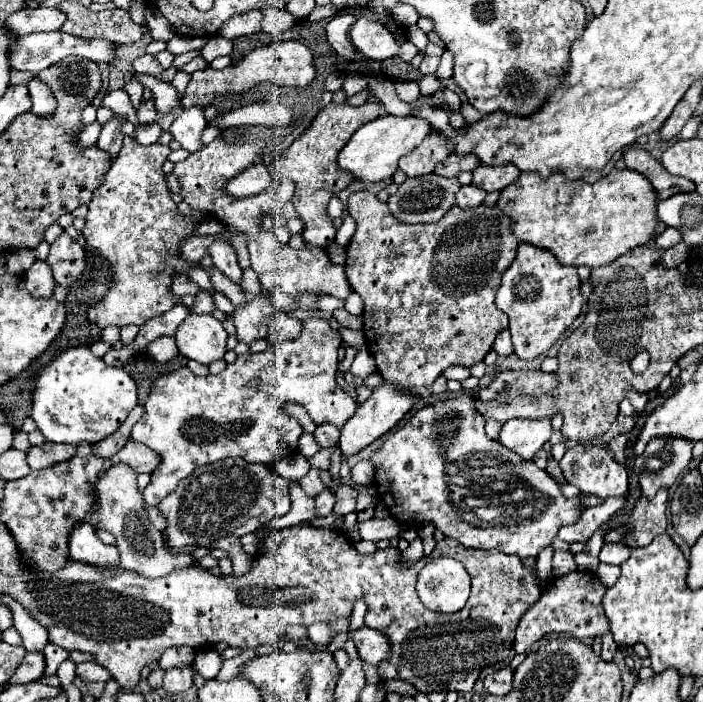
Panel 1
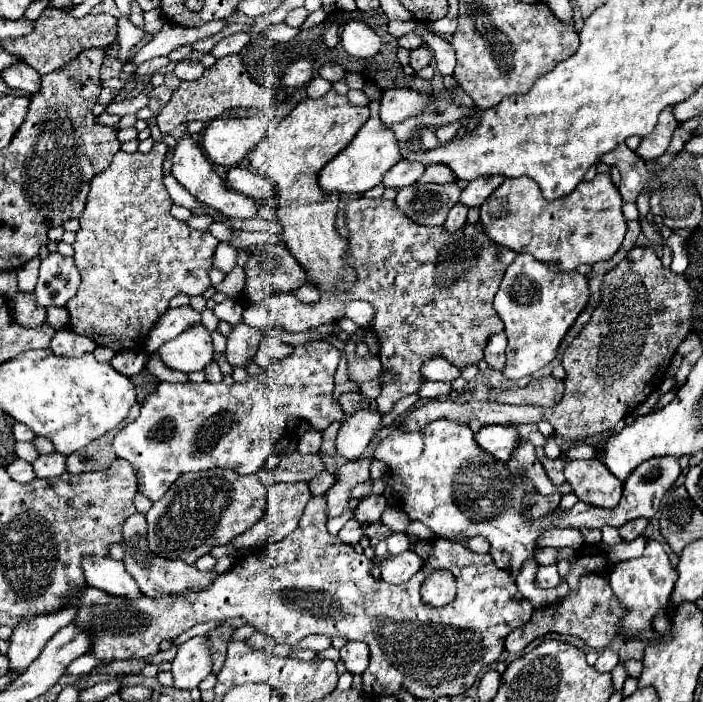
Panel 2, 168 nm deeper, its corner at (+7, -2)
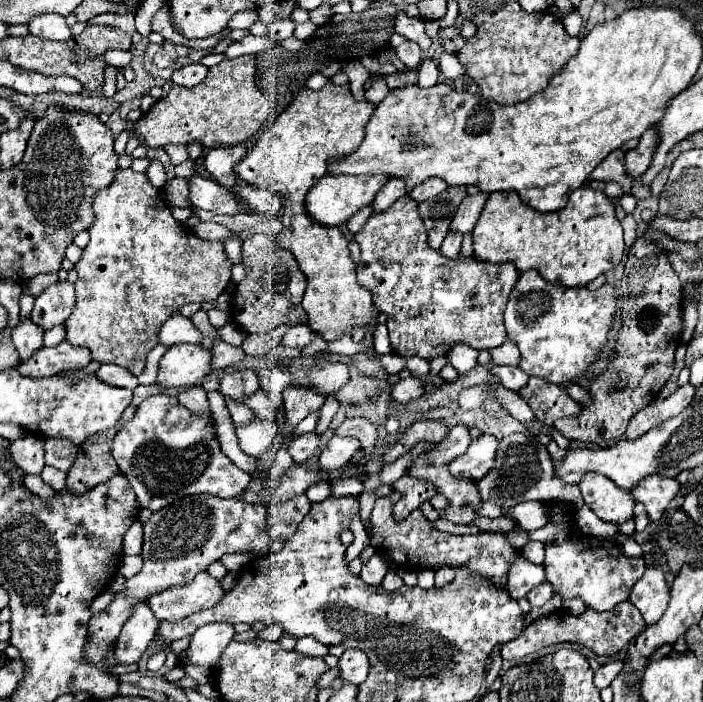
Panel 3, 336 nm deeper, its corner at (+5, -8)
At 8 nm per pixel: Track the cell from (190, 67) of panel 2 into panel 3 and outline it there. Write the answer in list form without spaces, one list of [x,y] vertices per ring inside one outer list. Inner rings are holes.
[[[190,63],[190,65],[184,65],[184,67],[176,69],[170,79],[172,79],[172,83],[182,85],[182,87],[194,87],[194,85],[198,85],[198,83],[204,81],[206,73],[208,73],[206,65],[202,65],[202,63]]]

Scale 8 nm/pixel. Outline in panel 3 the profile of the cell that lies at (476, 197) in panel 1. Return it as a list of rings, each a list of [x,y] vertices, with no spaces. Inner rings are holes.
[[[448,233],[442,247],[440,247],[440,253],[448,259],[454,259],[454,257],[460,257],[460,245],[462,245],[462,233]]]

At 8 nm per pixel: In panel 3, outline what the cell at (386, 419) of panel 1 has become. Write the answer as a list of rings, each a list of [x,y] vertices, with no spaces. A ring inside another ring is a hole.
[[[332,437],[326,447],[318,455],[318,469],[334,475],[344,465],[348,465],[354,457],[354,453],[360,449],[360,441],[354,437]]]

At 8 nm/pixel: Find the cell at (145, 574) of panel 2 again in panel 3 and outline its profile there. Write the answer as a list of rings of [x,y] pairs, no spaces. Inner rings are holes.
[[[206,571],[194,577],[190,585],[168,589],[148,599],[148,605],[158,621],[182,621],[184,617],[216,605],[222,599],[220,581]]]

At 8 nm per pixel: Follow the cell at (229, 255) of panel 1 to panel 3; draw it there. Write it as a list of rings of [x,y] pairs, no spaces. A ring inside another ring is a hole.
[[[238,235],[230,237],[230,239],[224,239],[224,249],[226,249],[226,255],[230,257],[232,263],[240,263],[242,257],[240,257],[240,249],[242,249],[242,239]]]

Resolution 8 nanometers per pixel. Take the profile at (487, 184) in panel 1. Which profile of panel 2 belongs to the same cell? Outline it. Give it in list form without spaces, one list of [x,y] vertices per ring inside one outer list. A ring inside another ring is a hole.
[[[486,175],[486,177],[480,177],[480,179],[474,179],[468,183],[468,187],[462,191],[460,195],[460,203],[464,203],[466,207],[480,207],[488,195],[504,181],[506,177],[502,175]]]

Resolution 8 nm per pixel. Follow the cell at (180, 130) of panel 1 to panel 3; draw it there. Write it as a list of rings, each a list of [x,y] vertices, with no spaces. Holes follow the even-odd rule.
[[[194,175],[190,179],[190,201],[198,209],[206,209],[220,215],[236,215],[246,211],[242,203],[228,189],[200,175]]]

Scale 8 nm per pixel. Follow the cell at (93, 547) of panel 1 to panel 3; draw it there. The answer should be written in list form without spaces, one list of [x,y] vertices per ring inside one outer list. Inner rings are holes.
[[[144,603],[134,605],[134,613],[124,623],[116,643],[116,659],[120,661],[120,665],[138,663],[140,657],[156,639],[156,629],[158,621],[150,611],[150,607]]]

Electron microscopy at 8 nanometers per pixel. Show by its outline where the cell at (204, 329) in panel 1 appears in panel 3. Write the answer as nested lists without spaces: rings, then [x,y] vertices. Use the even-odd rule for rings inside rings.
[[[172,345],[166,351],[166,355],[160,359],[156,383],[164,389],[172,389],[172,387],[186,389],[210,373],[210,359],[212,359],[212,355],[206,349],[202,349],[200,345]]]

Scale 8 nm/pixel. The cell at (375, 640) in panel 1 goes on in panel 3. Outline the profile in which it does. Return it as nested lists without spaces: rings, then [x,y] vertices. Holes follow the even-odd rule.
[[[346,649],[338,659],[338,669],[338,677],[354,685],[360,685],[368,677],[368,657],[358,649]]]

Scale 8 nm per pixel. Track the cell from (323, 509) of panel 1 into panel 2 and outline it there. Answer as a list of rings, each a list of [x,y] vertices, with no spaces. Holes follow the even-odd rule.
[[[322,471],[320,475],[316,475],[308,485],[310,485],[310,491],[312,491],[312,497],[324,497],[326,491],[332,487],[334,483],[334,477],[328,473],[328,471]]]

